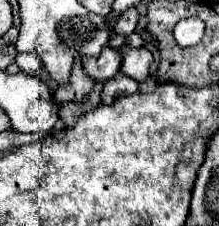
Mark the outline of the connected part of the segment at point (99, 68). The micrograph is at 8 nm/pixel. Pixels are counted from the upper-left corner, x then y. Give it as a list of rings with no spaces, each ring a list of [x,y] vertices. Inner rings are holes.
[[[103,47],[97,57],[85,57],[83,69],[97,81],[107,81],[121,69],[121,51],[113,47]]]

